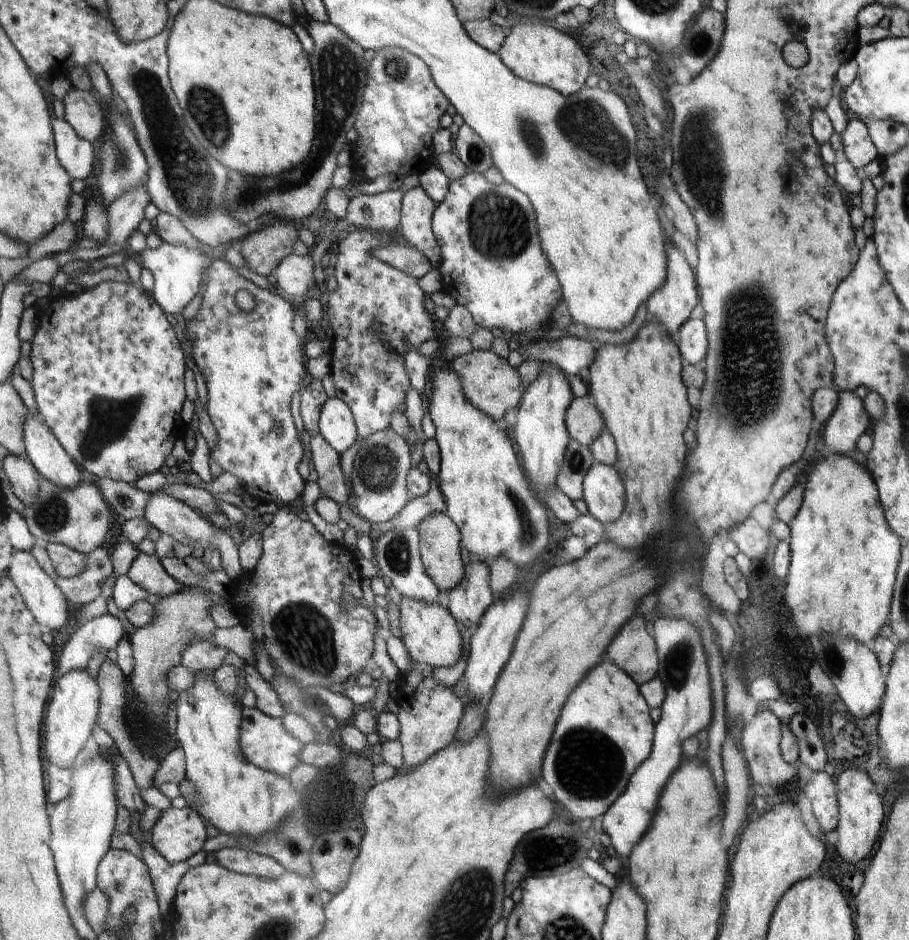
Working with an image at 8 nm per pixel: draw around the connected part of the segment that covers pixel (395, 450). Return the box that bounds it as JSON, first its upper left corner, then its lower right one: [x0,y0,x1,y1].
[349,428,410,525]

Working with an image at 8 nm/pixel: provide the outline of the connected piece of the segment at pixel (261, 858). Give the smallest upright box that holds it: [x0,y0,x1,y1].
[217,847,287,878]

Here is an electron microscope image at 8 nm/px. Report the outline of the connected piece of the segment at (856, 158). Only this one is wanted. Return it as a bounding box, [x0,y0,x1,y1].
[841,118,879,171]

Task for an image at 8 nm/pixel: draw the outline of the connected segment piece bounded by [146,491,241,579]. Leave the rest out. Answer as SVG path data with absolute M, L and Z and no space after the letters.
M158 491L152 494L152 498L150 498L148 506L146 506L146 518L161 533L175 536L176 540L186 544L186 546L199 546L204 548L205 551L208 548L218 548L223 557L228 576L232 579L240 577L240 544L236 542L236 538L228 532L228 529L214 526L214 523L212 521L208 522L203 513L199 512L195 507L188 506L188 503L182 502L176 496L166 494L164 491Z

